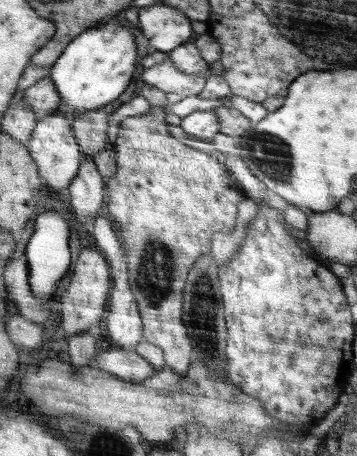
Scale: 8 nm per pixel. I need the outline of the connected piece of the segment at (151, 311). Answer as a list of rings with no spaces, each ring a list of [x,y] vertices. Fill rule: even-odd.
[[[152,106],[151,111],[140,116],[129,116],[121,121],[118,137],[114,143],[115,152],[117,154],[117,172],[114,177],[110,177],[105,184],[106,201],[105,210],[113,216],[114,221],[118,222],[118,232],[122,232],[122,236],[126,236],[126,248],[130,248],[130,280],[134,280],[134,296],[138,296],[137,304],[142,304],[142,320],[146,320],[146,340],[148,343],[155,344],[158,348],[163,350],[163,358],[165,361],[165,368],[176,371],[180,376],[184,376],[186,371],[192,365],[192,343],[188,338],[186,327],[182,322],[183,309],[183,294],[184,284],[190,272],[190,266],[204,254],[210,252],[210,242],[214,232],[221,232],[224,234],[232,233],[234,230],[234,222],[236,222],[236,210],[238,210],[238,202],[242,202],[242,194],[240,194],[240,183],[236,178],[232,178],[232,174],[226,174],[224,168],[216,162],[216,158],[207,153],[203,153],[190,146],[184,145],[177,139],[174,139],[168,132],[168,123],[165,121],[166,109],[164,107]]]

